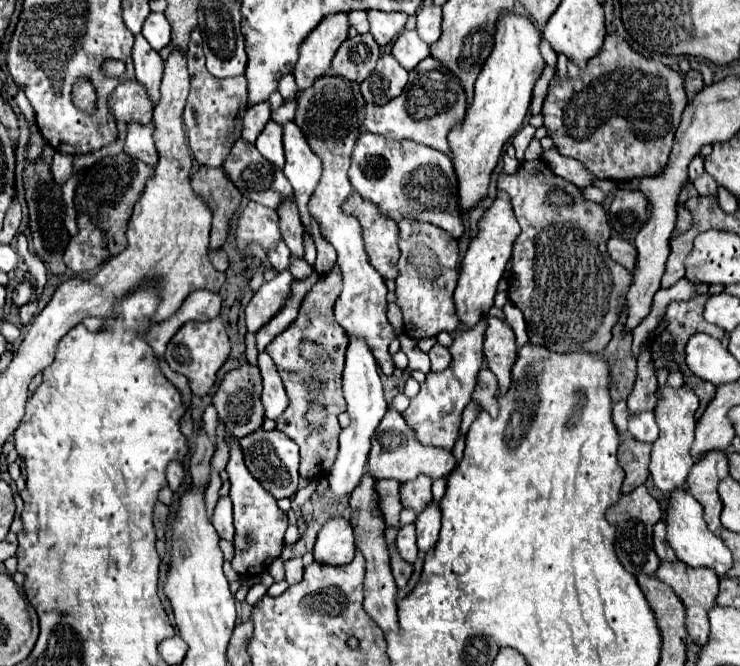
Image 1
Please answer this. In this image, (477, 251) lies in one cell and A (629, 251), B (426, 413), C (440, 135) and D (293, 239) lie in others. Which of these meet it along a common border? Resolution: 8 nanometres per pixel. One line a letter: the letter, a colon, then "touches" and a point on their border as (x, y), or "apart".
A: apart
B: touches (477, 324)
C: apart
D: apart

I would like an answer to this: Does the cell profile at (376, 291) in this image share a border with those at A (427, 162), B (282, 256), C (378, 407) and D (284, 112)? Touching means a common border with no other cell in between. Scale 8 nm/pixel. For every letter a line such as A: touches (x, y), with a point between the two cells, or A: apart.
A: touches (350, 163)
B: apart
C: touches (368, 348)
D: touches (295, 109)

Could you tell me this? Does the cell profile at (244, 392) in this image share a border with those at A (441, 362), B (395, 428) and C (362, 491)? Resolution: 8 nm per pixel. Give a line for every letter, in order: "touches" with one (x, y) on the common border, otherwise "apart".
A: apart
B: apart
C: apart

